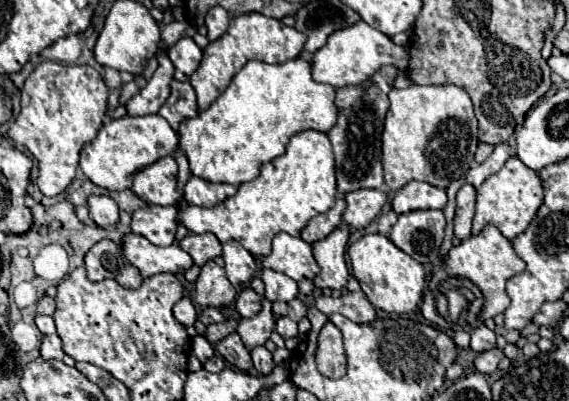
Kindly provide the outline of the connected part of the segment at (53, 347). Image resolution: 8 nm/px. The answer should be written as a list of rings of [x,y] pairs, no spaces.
[[[45,335],[41,343],[41,357],[43,359],[63,359],[63,347],[61,339],[57,335]]]

